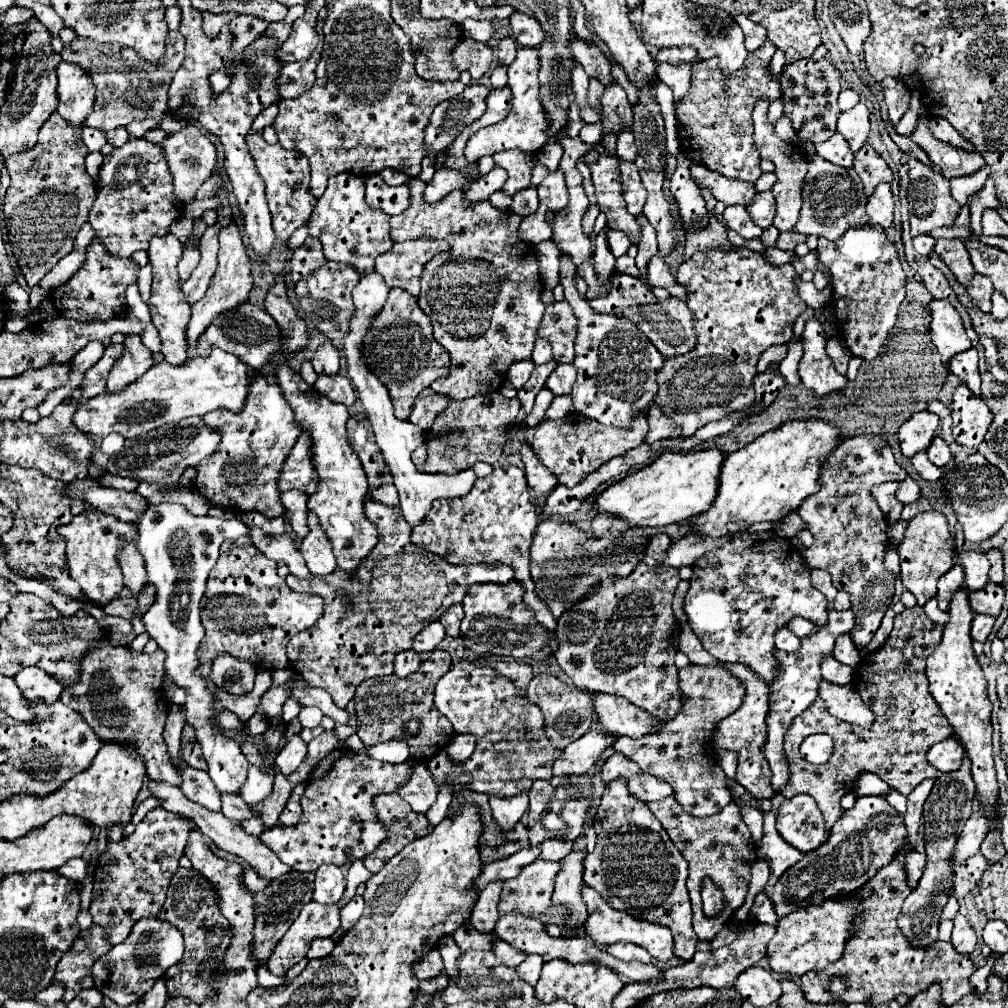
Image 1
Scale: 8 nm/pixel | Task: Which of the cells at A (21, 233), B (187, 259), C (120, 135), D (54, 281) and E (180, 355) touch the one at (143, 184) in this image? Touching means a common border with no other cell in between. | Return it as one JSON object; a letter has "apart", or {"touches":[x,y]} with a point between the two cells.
{"A":{"touches":[94,200]},"B":"apart","C":{"touches":[123,144]},"D":{"touches":[92,229]},"E":{"touches":[154,236]}}

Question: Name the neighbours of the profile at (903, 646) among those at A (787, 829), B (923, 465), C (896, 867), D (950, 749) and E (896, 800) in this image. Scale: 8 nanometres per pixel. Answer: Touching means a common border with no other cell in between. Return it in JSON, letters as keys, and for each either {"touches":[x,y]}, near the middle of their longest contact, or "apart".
{"A":{"touches":[816,805]},"B":"apart","C":{"touches":[920,782]},"D":{"touches":[930,748]},"E":{"touches":[899,791]}}

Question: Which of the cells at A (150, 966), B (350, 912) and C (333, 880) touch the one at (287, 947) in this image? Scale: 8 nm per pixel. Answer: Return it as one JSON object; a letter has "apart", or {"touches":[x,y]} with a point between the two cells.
{"A":"apart","B":{"touches":[339,917]},"C":{"touches":[325,903]}}

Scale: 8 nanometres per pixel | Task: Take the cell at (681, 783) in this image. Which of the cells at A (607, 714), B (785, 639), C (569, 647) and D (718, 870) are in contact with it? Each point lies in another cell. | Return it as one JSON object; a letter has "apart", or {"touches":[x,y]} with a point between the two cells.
{"A":{"touches":[640,736]},"B":"apart","C":{"touches":[680,699]},"D":{"touches":[697,816]}}

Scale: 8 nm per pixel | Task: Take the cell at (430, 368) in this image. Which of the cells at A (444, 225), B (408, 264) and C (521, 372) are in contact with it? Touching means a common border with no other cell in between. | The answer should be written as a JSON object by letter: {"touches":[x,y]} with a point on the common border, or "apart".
{"A":{"touches":[436,341]},"B":{"touches":[405,290]},"C":"apart"}

